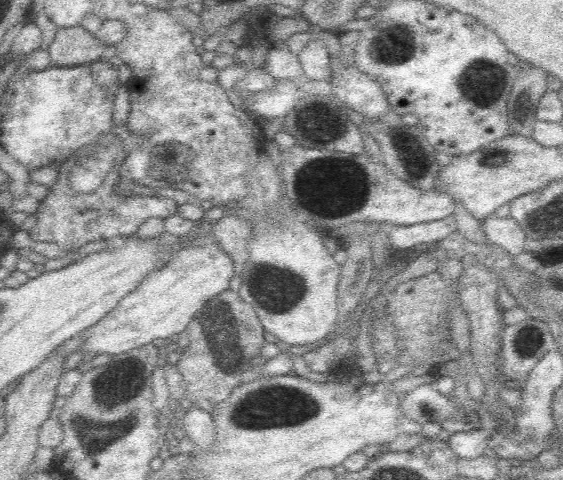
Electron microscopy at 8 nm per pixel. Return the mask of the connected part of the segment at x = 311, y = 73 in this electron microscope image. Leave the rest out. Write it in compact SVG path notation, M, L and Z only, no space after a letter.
M310 39L299 56L306 77L327 83L334 76L332 71L333 57L328 54L324 40Z

